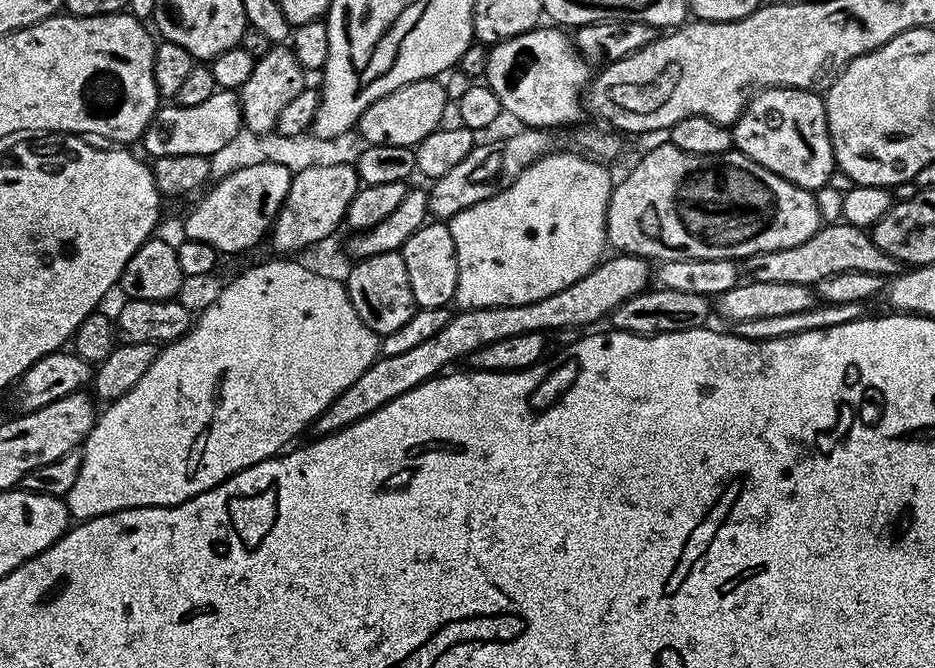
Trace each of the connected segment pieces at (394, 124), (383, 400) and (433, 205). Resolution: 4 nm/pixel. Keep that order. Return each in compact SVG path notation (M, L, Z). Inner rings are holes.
M439 79L419 80L410 82L406 86L398 86L390 94L378 98L356 122L355 129L360 132L366 142L374 146L406 146L415 148L426 134L445 123L444 111L450 108L450 101L446 98L446 90Z
M612 254L601 259L596 267L590 270L574 286L566 286L558 294L550 294L550 298L542 298L538 302L526 302L522 306L498 306L497 308L465 308L457 311L427 342L406 350L403 354L380 356L354 382L346 386L314 423L311 431L316 431L317 437L328 436L331 432L342 430L362 418L366 418L374 410L385 408L394 398L414 390L420 384L433 379L445 370L451 369L455 360L463 361L474 350L482 346L490 346L490 342L498 342L502 338L511 338L513 334L530 334L542 332L545 334L559 333L566 326L578 326L587 329L588 324L596 324L600 319L611 317L616 308L622 306L627 299L643 292L650 284L649 261L642 256L627 254Z
M543 128L519 129L513 136L505 140L496 140L493 144L477 143L476 147L458 162L458 166L442 174L442 178L431 181L428 193L428 211L437 221L447 222L454 214L466 210L470 206L478 206L478 202L486 202L486 198L494 198L502 190L506 190L534 163L539 156L547 156L553 151L553 133Z

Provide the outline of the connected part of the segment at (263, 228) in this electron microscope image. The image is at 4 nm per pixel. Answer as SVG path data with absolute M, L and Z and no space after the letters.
M261 162L226 174L217 179L189 210L184 220L183 235L194 242L214 246L220 254L250 251L263 236L265 239L271 233L272 223L276 221L278 210L290 190L293 175L286 166L276 162Z

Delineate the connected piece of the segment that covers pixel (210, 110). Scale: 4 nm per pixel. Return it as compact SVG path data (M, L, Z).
M218 90L199 106L179 106L178 110L172 108L157 108L150 126L144 131L142 145L149 152L149 157L170 154L202 154L210 157L234 138L244 123L239 95L232 90Z

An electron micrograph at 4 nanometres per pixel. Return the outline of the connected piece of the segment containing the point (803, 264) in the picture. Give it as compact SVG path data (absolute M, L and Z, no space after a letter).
M847 222L839 223L825 223L814 234L814 238L806 238L802 246L790 246L790 250L770 250L747 256L742 261L743 275L754 282L794 282L815 286L821 284L827 276L837 276L843 272L861 272L892 278L901 271L901 264L890 258L890 254L878 250L865 229Z

